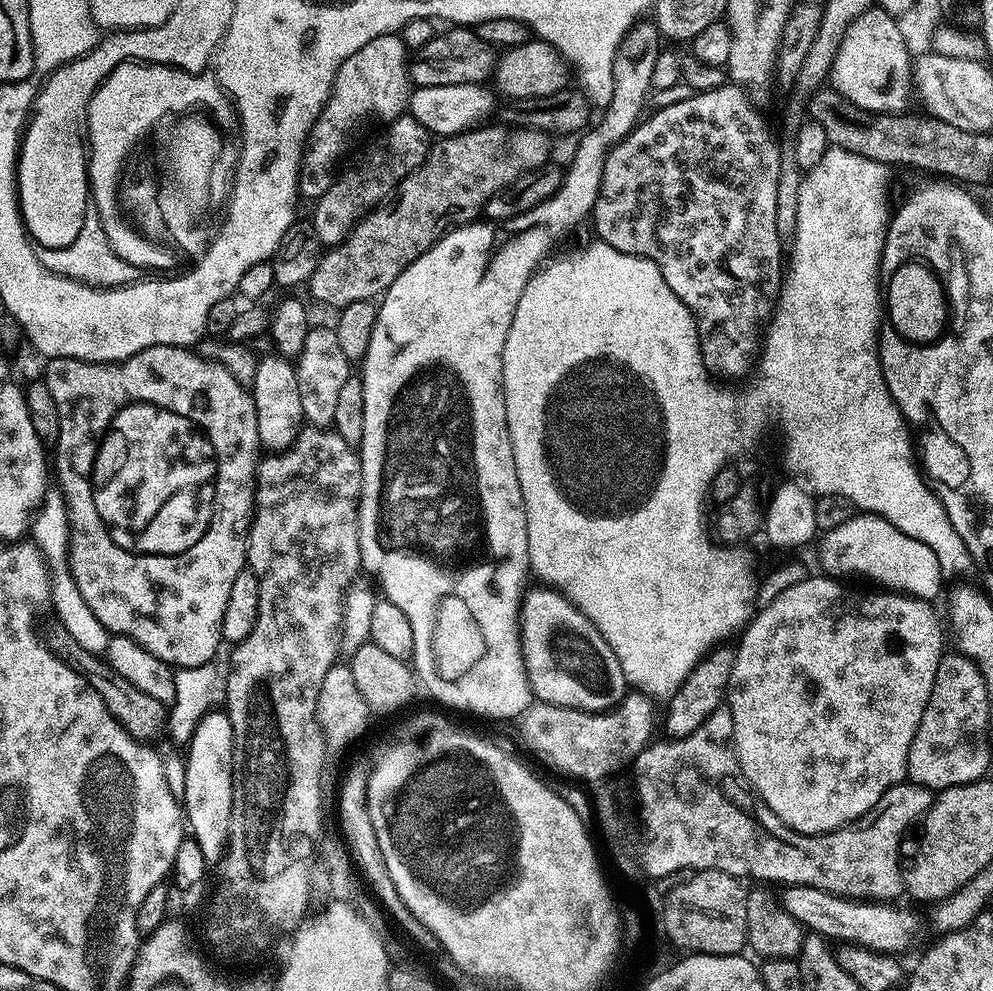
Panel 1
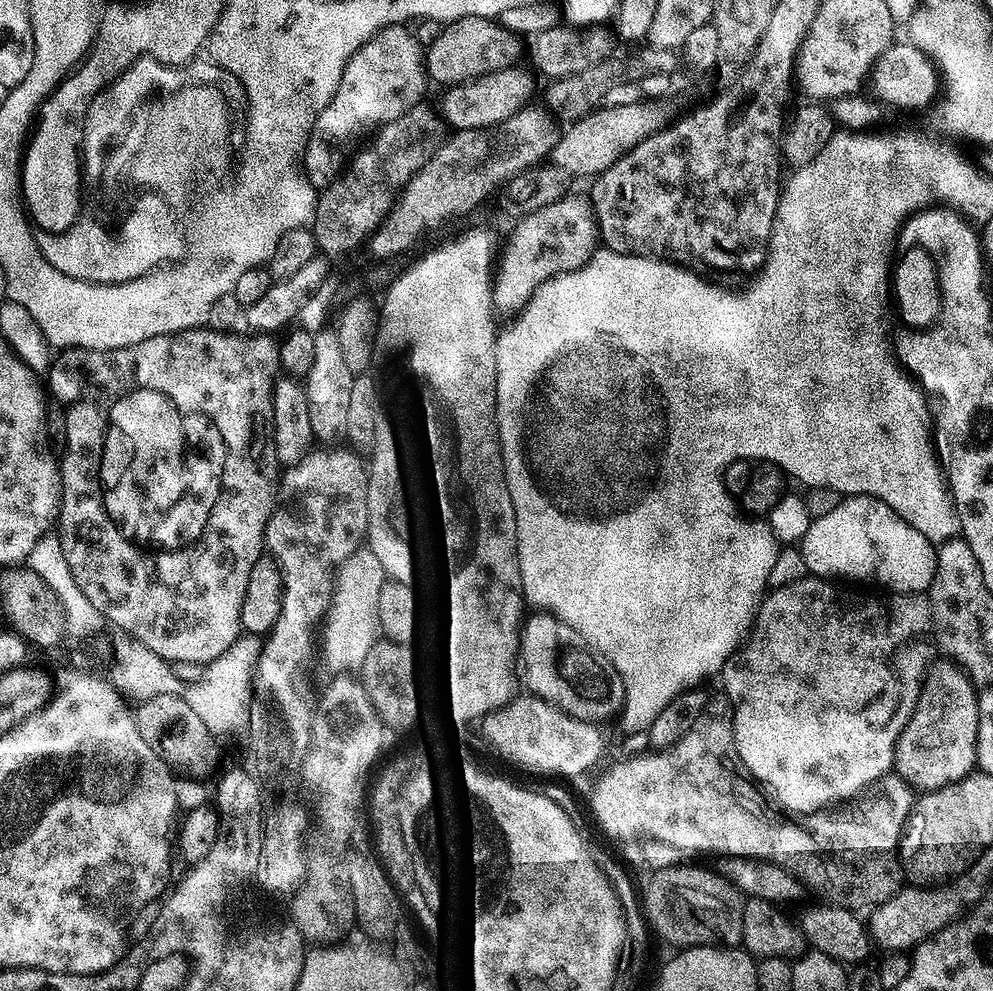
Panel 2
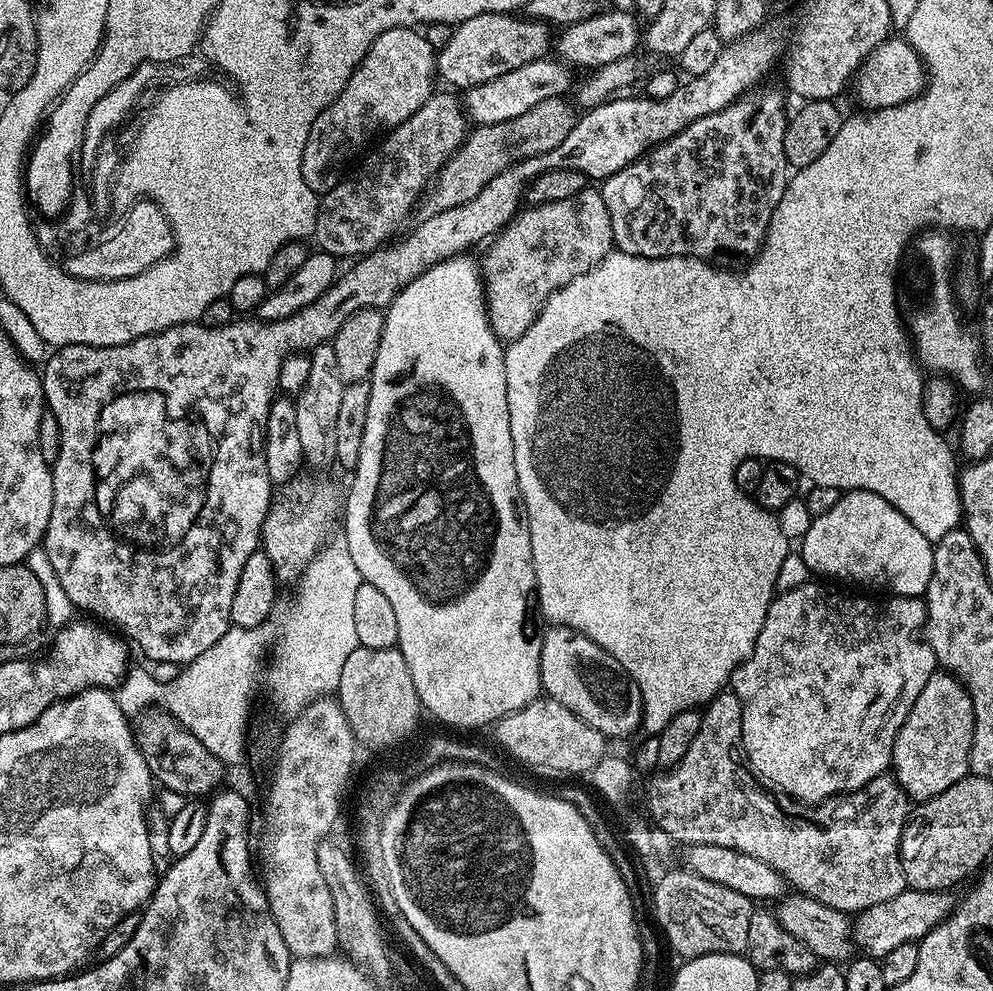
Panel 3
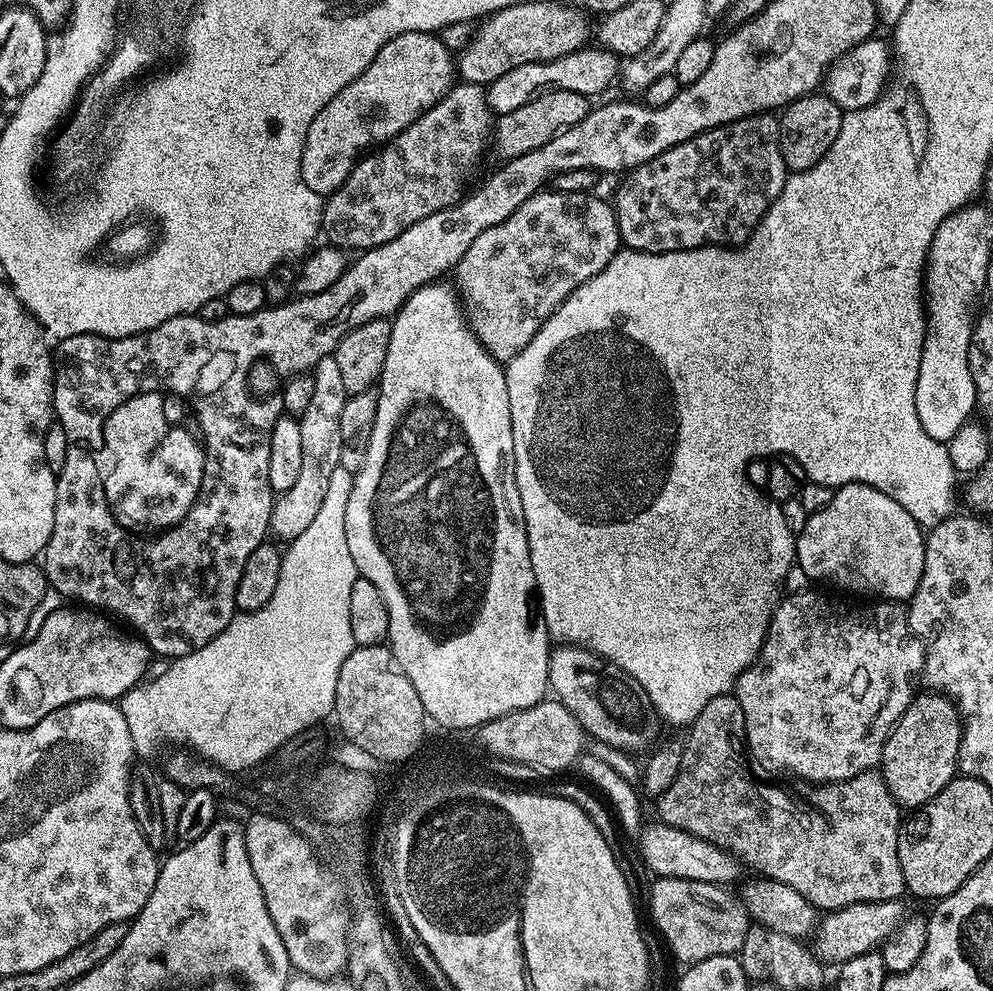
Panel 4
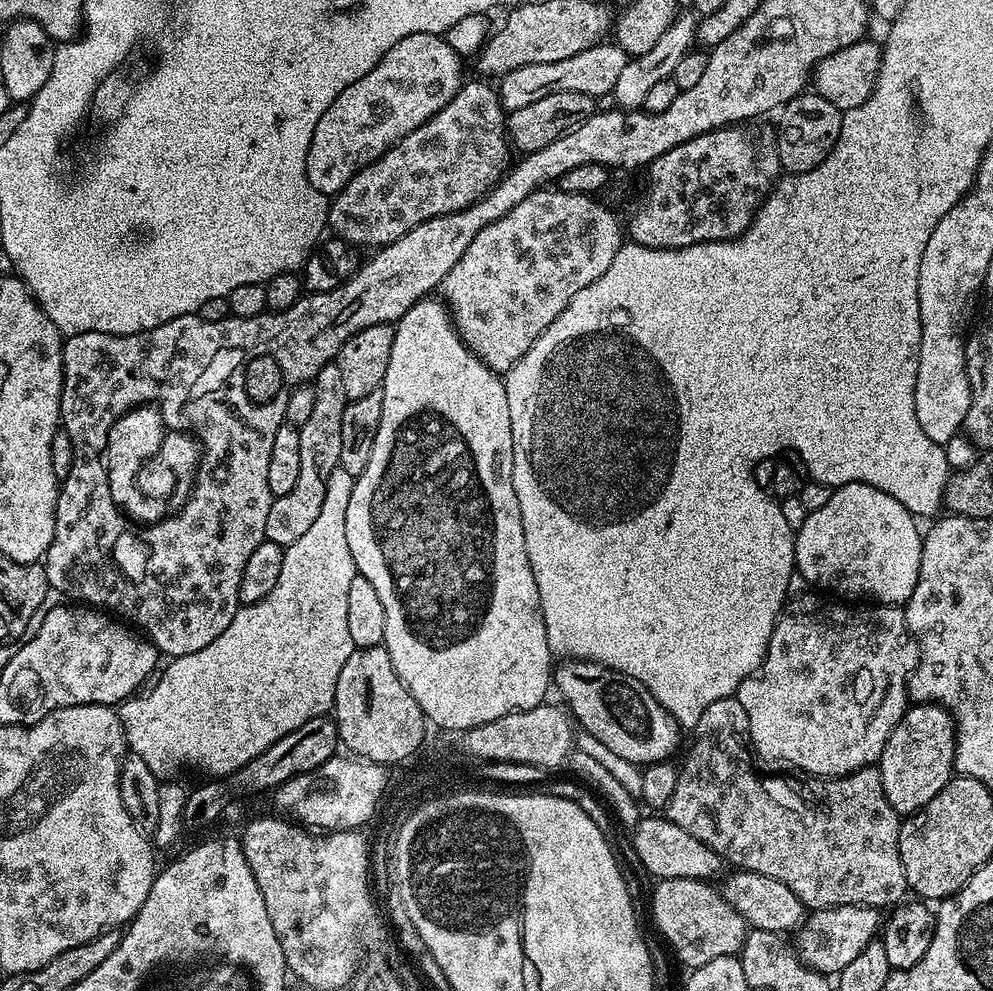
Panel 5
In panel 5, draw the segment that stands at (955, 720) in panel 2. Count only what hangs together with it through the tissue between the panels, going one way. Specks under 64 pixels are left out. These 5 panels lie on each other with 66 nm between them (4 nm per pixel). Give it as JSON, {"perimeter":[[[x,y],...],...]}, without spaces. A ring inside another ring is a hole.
{"perimeter":[[[916,702],[905,711],[904,716],[894,726],[890,738],[886,738],[886,746],[882,750],[878,767],[882,778],[882,790],[886,790],[886,802],[894,806],[901,817],[907,818],[912,813],[926,806],[942,786],[946,786],[954,775],[956,763],[956,723],[951,714],[939,704]]]}

